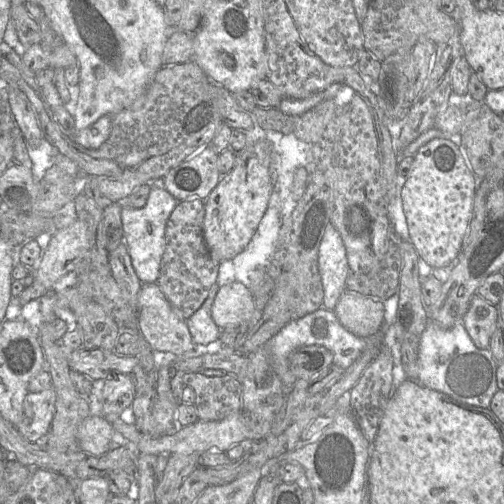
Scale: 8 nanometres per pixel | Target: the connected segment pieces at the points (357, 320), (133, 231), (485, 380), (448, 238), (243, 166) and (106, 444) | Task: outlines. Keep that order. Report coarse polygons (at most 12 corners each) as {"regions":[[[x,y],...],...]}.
{"regions":[[[344,291],[333,312],[349,332],[382,333],[383,302]],[[152,186],[122,207],[123,240],[142,284],[158,281],[178,202]],[[430,321],[416,382],[489,409],[497,364],[462,323]],[[460,147],[419,148],[401,191],[432,271],[457,260],[478,179]],[[269,142],[236,154],[205,200],[218,264],[248,246],[273,191]],[[88,416],[77,431],[78,449],[100,456],[110,450],[113,428]]]}

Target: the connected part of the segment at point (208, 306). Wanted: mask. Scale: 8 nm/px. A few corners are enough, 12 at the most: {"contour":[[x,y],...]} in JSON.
{"contour":[[219,288],[186,320],[194,344],[208,345],[222,330],[211,317]]}

